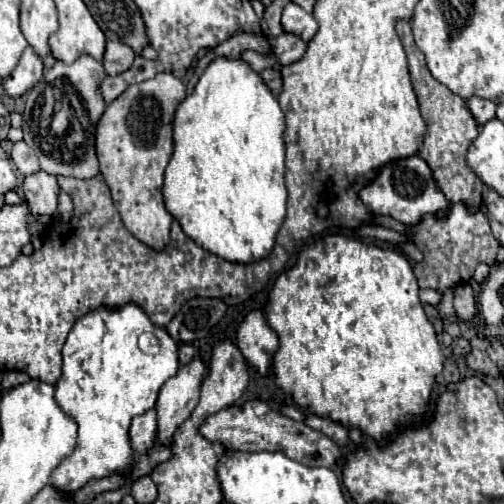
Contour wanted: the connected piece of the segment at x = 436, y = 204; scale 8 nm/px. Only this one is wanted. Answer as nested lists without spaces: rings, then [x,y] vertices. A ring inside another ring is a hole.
[[[410,156],[410,158],[398,160],[398,162],[386,164],[380,170],[380,174],[372,180],[372,184],[360,192],[360,198],[374,214],[392,216],[408,226],[422,222],[428,214],[442,218],[442,214],[446,214],[446,210],[450,210],[450,202],[446,200],[446,196],[434,182],[430,166],[418,156]]]

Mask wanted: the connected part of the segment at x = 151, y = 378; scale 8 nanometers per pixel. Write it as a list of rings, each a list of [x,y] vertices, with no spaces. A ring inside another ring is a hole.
[[[132,302],[120,308],[100,306],[80,316],[68,334],[62,356],[64,356],[64,368],[62,368],[60,380],[56,382],[56,402],[66,414],[72,414],[72,418],[76,420],[78,442],[76,442],[74,452],[66,456],[58,464],[58,468],[52,472],[52,484],[64,494],[74,494],[90,478],[102,478],[116,470],[126,470],[134,464],[134,452],[130,448],[126,430],[130,428],[130,422],[134,416],[144,414],[146,410],[154,408],[160,388],[164,386],[168,378],[178,374],[180,362],[178,362],[178,344],[170,338],[170,334],[164,328],[158,328],[156,324],[152,324],[150,316],[146,314],[146,310],[142,310],[142,306],[136,306]],[[144,332],[150,332],[158,338],[160,350],[152,356],[144,354],[138,348],[138,336]]]

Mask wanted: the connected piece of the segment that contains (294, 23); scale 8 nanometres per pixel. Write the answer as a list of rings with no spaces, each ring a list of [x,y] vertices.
[[[288,2],[282,12],[282,26],[286,32],[298,34],[302,40],[310,42],[318,32],[318,24],[310,12],[300,8],[296,2]]]

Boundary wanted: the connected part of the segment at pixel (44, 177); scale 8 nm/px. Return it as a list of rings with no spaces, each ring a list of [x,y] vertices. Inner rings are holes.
[[[36,172],[24,178],[22,182],[22,196],[26,198],[32,214],[46,214],[56,212],[60,187],[56,176],[50,176],[46,172]]]

